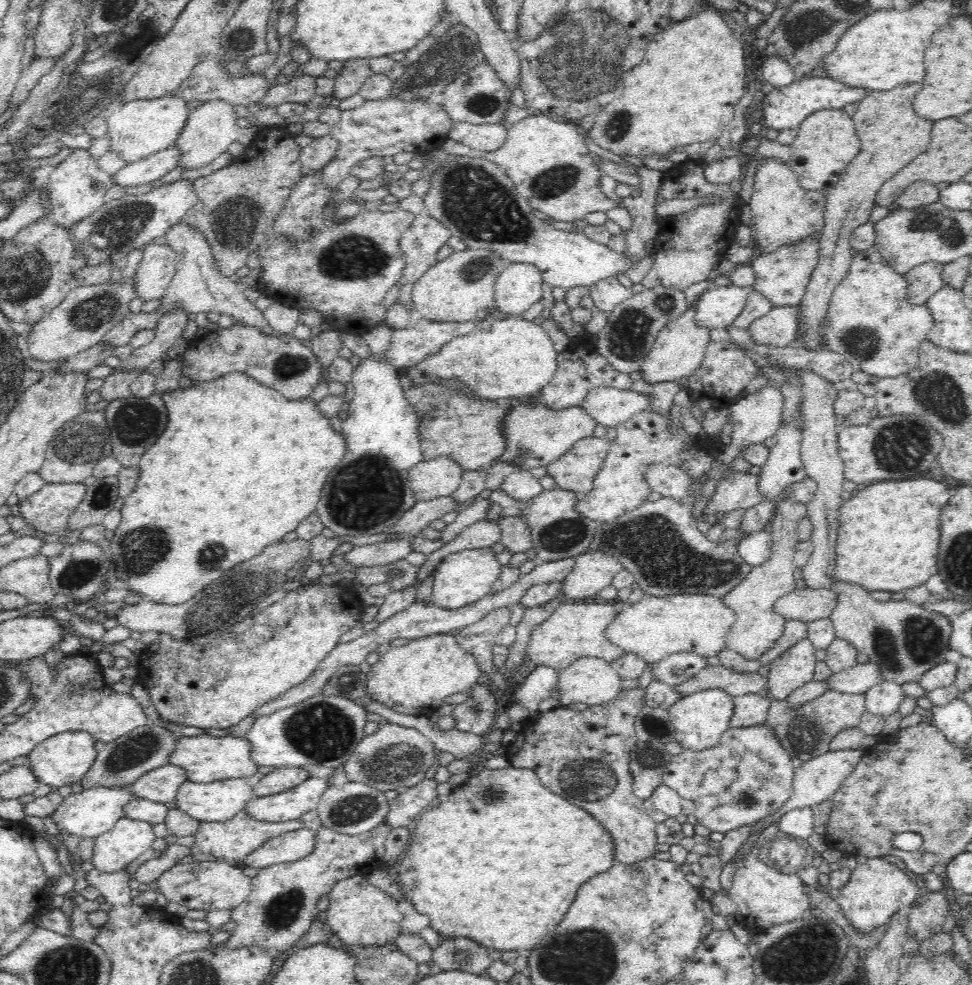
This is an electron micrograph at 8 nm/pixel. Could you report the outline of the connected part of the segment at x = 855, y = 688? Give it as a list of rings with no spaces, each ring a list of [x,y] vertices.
[[[873,662],[857,663],[856,666],[833,673],[826,682],[828,682],[828,690],[843,694],[865,694],[882,682],[882,676],[879,665]]]

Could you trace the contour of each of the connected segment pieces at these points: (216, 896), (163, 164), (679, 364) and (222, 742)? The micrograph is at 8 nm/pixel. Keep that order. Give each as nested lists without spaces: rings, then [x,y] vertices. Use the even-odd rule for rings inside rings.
[[[192,861],[178,863],[156,880],[157,891],[169,902],[177,902],[192,910],[232,910],[240,906],[251,893],[251,878],[244,875],[244,866],[222,861]]]
[[[174,143],[164,150],[150,153],[150,156],[140,157],[137,161],[128,163],[112,176],[112,184],[127,188],[150,184],[176,168],[178,160],[180,160],[180,149]]]
[[[690,305],[676,320],[668,321],[658,334],[652,350],[642,361],[642,379],[650,383],[675,381],[682,376],[690,376],[701,364],[705,357],[707,346],[710,344],[710,331],[704,326],[697,326],[694,320],[696,307]]]
[[[209,735],[182,737],[166,764],[186,769],[186,780],[200,783],[223,781],[229,778],[248,778],[258,772],[258,765],[251,757],[251,743],[245,736],[239,738],[231,735],[224,738]]]

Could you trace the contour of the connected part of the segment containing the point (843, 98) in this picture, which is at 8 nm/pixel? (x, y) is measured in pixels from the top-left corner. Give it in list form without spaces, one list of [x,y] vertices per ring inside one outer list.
[[[802,76],[792,84],[782,88],[774,87],[766,94],[763,98],[763,117],[759,126],[779,131],[796,128],[802,124],[805,118],[808,118],[808,115],[814,114],[814,112],[842,109],[848,104],[860,102],[864,96],[866,96],[866,90],[845,85],[834,78]]]

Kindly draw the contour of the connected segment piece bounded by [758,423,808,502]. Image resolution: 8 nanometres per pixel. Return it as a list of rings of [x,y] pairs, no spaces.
[[[781,423],[775,432],[776,444],[771,447],[769,458],[762,466],[758,491],[763,499],[774,501],[790,483],[808,478],[801,457],[803,431],[800,427]]]

